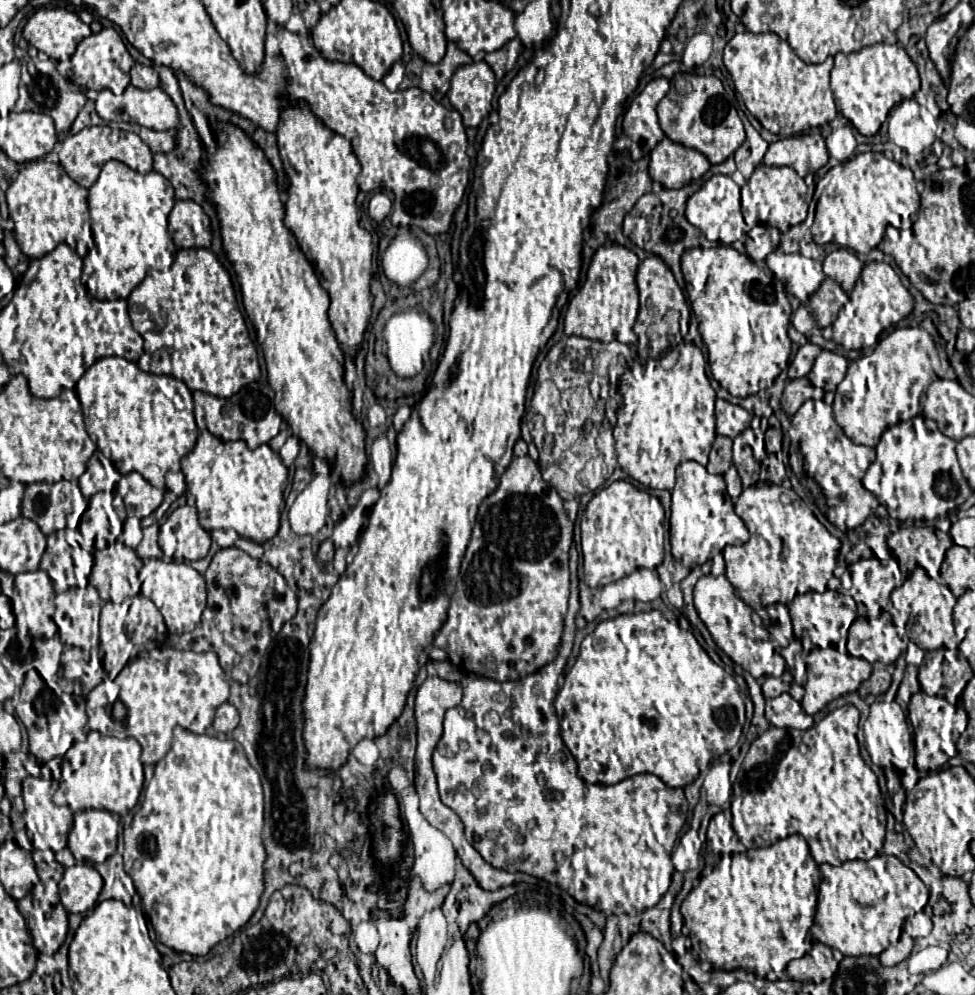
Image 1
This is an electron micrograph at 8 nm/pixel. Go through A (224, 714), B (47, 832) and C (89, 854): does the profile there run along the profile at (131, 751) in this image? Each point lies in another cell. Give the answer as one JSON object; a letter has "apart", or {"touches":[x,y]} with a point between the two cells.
{"A":"apart","B":{"touches":[68,807]},"C":{"touches":[98,809]}}

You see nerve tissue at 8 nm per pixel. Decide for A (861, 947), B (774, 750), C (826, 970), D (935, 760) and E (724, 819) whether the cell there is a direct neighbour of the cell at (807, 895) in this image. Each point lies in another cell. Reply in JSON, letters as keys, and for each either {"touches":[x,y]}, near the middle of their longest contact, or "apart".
{"A":{"touches":[816,904]},"B":{"touches":[786,837]},"C":{"touches":[799,957]},"D":"apart","E":{"touches":[735,852]}}

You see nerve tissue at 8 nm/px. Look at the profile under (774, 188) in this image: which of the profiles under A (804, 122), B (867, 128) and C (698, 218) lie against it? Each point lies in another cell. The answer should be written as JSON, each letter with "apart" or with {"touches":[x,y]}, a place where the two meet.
{"A":"apart","B":"apart","C":{"touches":[740,205]}}

